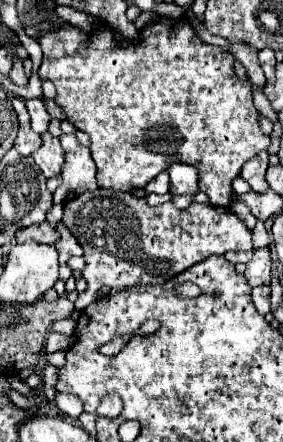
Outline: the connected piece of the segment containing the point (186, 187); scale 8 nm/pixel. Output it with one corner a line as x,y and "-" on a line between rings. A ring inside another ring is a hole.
172,164
170,174
170,194
194,194
198,192
198,170
188,164

